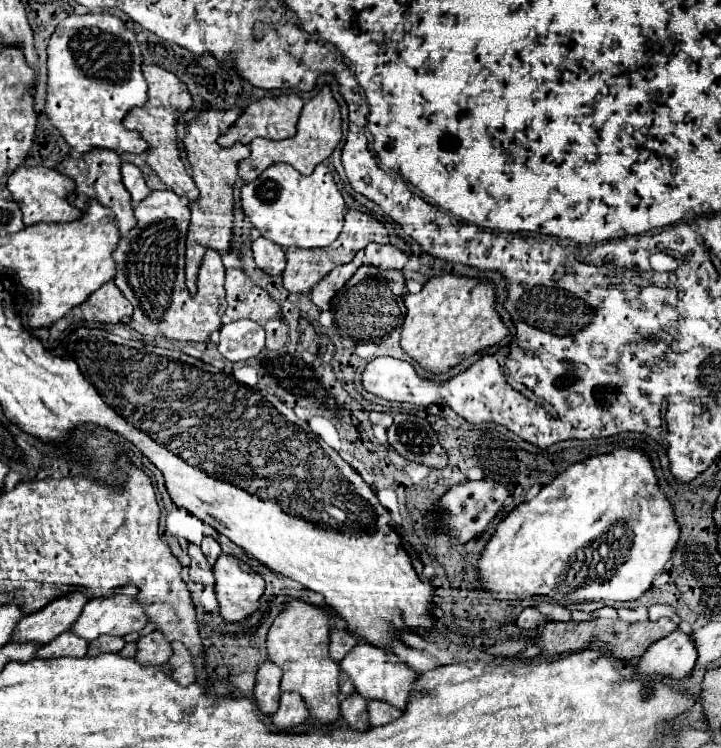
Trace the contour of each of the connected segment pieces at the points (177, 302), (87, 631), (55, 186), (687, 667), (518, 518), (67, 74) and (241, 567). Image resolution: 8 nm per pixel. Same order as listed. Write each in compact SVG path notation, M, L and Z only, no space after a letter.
M168 189L152 191L134 209L134 213L136 213L138 225L120 239L118 249L114 251L114 259L118 265L114 283L134 307L132 323L128 323L128 327L146 337L166 337L166 339L194 341L194 343L208 341L210 335L222 327L222 315L226 311L222 257L212 249L206 251L202 267L200 267L200 275L198 275L198 293L192 297L184 285L184 241L186 241L186 233L188 233L188 225L190 225L188 199L178 197L174 191L168 191Z
M114 595L106 599L90 599L72 631L86 641L94 641L100 635L124 637L140 631L146 625L146 615L134 595Z
M20 167L8 179L8 189L14 201L20 205L20 211L24 215L24 225L36 225L42 221L68 223L78 219L80 211L66 201L66 197L74 191L74 187L76 185L70 177L48 167Z
M672 631L668 637L650 645L636 663L636 675L662 675L684 679L696 665L696 649L688 635Z
M616 449L610 455L598 455L598 457L590 457L586 461L570 465L550 485L546 485L532 501L526 501L526 503L518 505L514 511L510 511L510 515L498 523L494 535L488 539L484 551L478 559L478 577L482 583L486 583L486 585L482 585L482 589L488 591L490 597L498 599L498 601L520 601L520 599L536 597L536 595L548 597L550 601L558 601L558 603L634 601L634 599L642 597L650 589L654 577L664 571L664 565L670 561L678 537L680 537L680 527L674 519L672 505L664 497L664 493L660 491L660 487L656 483L656 475L654 475L648 455L644 455L640 449Z
M70 15L58 25L48 43L46 115L74 151L112 149L116 153L146 153L146 141L122 125L126 113L132 107L144 105L146 97L148 85L142 77L140 45L116 15Z
M222 553L214 565L214 577L220 615L226 621L240 623L258 609L258 601L264 593L264 579L242 559Z

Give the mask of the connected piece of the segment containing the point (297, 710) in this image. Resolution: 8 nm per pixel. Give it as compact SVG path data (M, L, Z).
M282 693L280 709L272 715L272 723L278 727L278 731L288 731L298 725L302 725L308 717L308 709L302 699L298 699L296 693Z

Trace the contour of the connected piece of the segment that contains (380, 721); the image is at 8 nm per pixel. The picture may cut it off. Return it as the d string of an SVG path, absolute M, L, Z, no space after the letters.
M368 701L368 709L366 711L368 711L372 727L388 725L390 721L396 721L402 715L396 707L392 707L392 705L384 703L384 701Z

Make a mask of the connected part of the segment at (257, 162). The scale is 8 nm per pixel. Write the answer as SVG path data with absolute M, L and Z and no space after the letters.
M322 87L322 91L320 91L316 97L312 97L312 99L302 107L302 113L300 113L300 119L298 119L298 135L292 137L292 139L284 139L284 141L254 139L254 141L250 143L250 149L254 149L254 151L252 151L252 157L240 163L238 175L240 175L246 183L250 183L250 181L254 181L262 171L266 171L270 165L276 165L276 163L292 165L298 173L310 175L318 163L322 163L326 157L330 157L330 153L332 153L334 147L338 145L340 137L342 137L342 129L340 129L340 107L338 107L336 99L332 97L330 87Z

